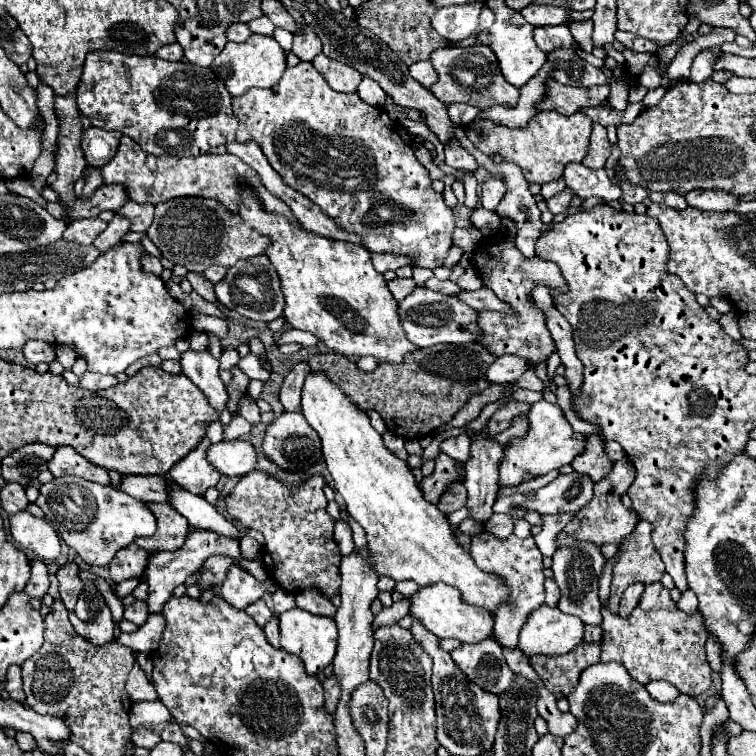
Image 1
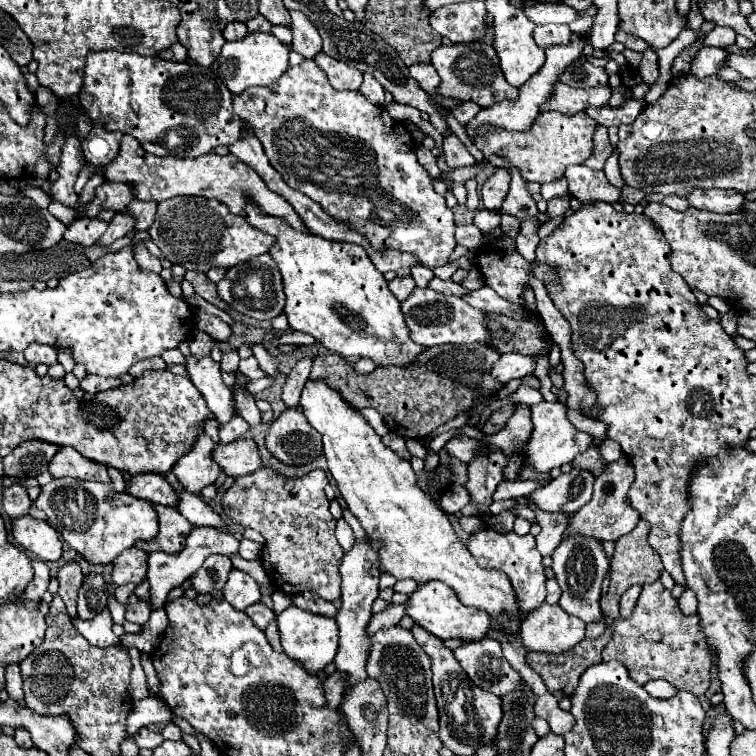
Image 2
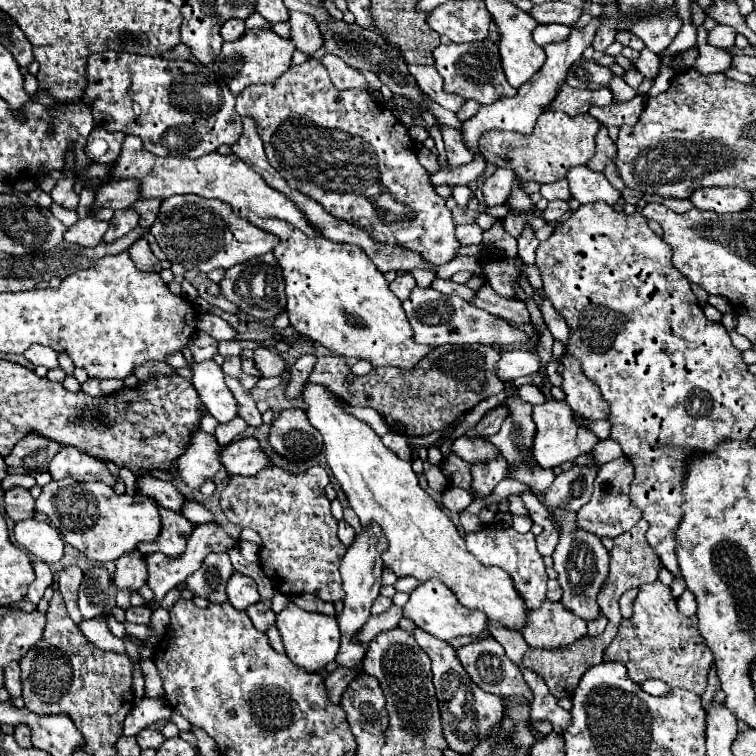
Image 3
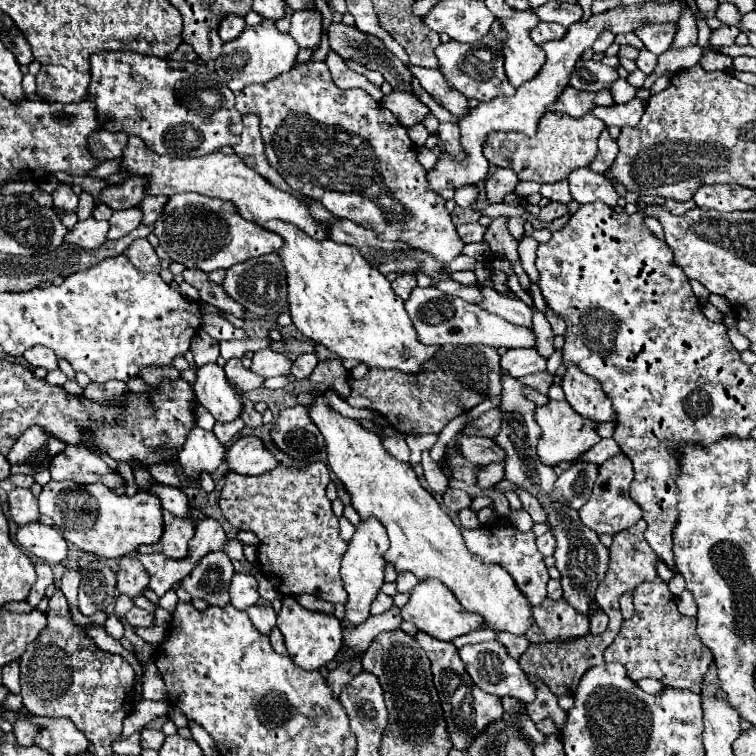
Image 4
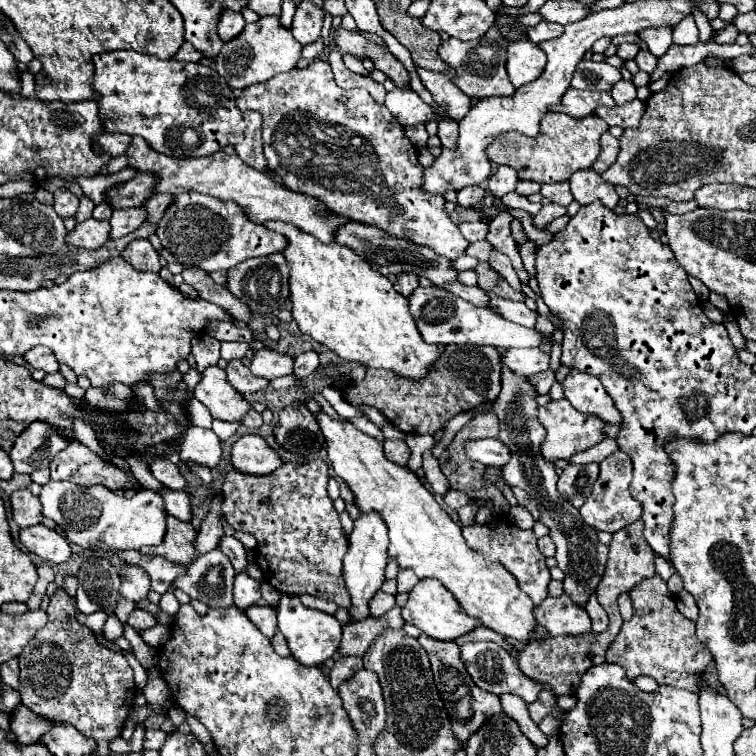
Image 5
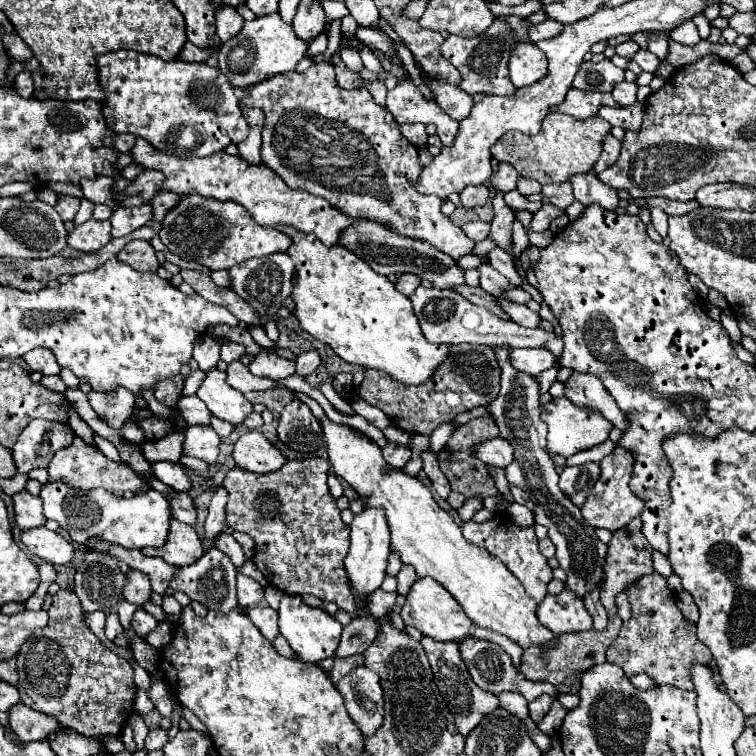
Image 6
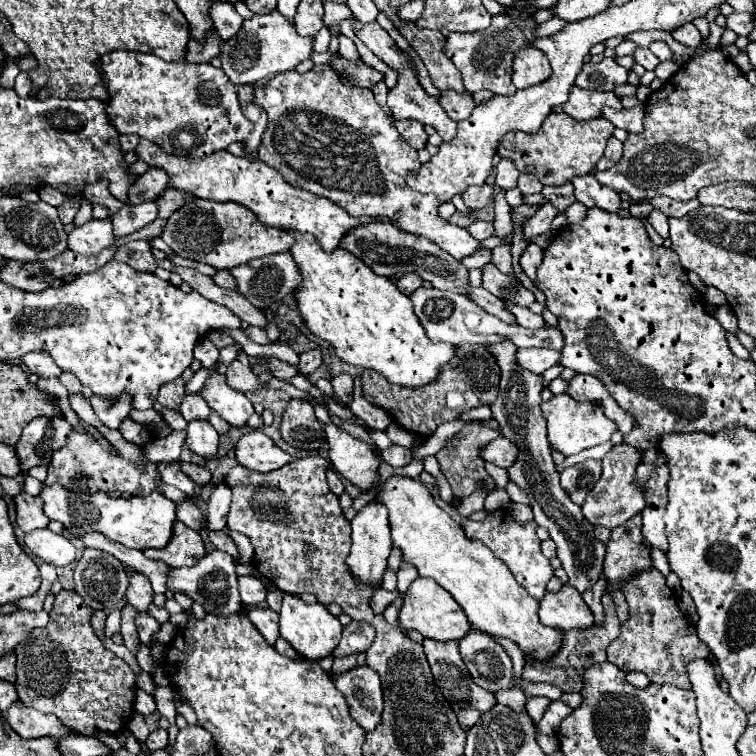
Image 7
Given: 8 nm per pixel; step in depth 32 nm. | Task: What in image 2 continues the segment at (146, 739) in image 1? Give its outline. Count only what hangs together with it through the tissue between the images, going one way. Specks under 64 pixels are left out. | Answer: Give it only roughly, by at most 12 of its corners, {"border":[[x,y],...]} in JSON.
{"border":[[150,728],[134,736],[140,748],[156,748],[164,738]]}

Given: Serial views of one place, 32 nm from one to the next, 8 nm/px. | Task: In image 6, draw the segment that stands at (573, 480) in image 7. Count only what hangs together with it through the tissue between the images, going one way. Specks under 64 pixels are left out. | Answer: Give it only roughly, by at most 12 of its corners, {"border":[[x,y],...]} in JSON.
{"border":[[598,462],[570,466],[560,488],[582,506],[598,478]]}

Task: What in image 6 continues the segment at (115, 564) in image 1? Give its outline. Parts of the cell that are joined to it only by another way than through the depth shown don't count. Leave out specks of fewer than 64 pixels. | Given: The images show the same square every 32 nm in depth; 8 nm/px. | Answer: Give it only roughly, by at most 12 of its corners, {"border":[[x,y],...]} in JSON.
{"border":[[126,570],[128,584],[124,598],[136,608],[150,602],[148,576]]}

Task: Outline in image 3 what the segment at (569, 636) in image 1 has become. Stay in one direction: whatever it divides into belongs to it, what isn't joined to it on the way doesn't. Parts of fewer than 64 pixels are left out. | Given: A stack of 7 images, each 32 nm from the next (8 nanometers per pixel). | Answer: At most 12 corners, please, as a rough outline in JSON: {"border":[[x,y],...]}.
{"border":[[544,600],[522,636],[532,648],[584,638],[588,622]]}

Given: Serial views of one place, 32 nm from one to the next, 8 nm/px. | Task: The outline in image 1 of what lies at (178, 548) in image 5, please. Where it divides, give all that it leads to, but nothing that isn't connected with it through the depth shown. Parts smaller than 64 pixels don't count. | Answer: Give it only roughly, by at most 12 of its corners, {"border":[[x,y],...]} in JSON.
{"border":[[148,504],[158,530],[148,540],[136,540],[146,552],[182,548],[188,520],[168,504]]}

